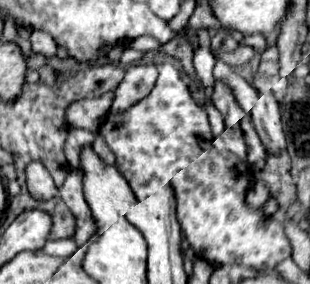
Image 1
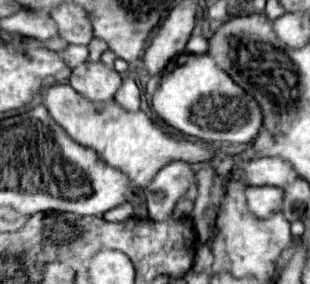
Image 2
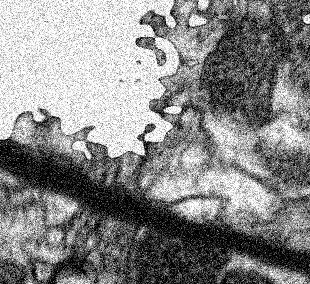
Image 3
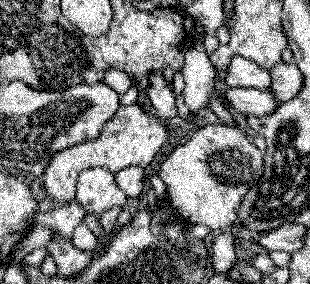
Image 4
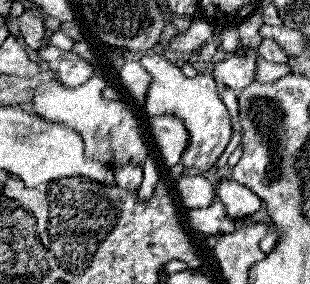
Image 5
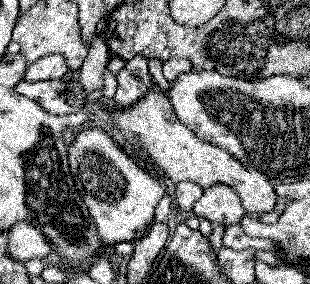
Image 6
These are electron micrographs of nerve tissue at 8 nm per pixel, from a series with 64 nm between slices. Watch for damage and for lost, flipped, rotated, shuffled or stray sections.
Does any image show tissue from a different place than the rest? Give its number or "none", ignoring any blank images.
1

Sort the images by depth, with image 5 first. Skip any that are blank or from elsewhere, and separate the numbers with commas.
5, 3, 4, 6, 2

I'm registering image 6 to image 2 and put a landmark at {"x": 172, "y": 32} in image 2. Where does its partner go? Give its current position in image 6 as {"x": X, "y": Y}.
{"x": 146, "y": 259}

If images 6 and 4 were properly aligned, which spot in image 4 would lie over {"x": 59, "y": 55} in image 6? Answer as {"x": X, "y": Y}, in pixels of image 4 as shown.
{"x": 240, "y": 60}

